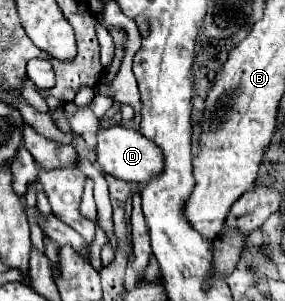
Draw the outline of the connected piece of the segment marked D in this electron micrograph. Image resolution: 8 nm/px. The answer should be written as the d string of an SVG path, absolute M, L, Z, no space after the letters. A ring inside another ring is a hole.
M109 126L109 128L101 128L97 134L97 162L107 174L111 174L119 180L145 184L151 178L161 174L163 152L155 142L147 140L137 130L129 130L123 126Z

